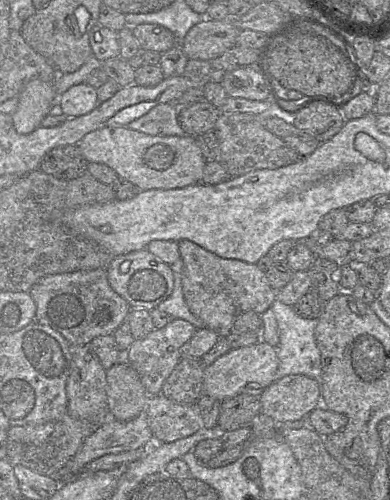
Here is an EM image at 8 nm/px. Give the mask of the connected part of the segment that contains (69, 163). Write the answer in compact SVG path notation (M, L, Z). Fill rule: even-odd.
M65 145L47 153L39 169L58 179L73 180L87 173L88 164L78 145Z

